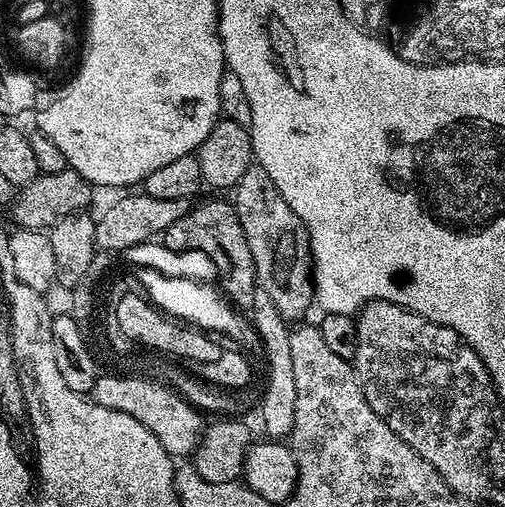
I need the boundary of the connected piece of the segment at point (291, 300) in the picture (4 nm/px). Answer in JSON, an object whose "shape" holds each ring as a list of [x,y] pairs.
{"shape":[[[253,163],[246,174],[242,174],[242,178],[236,183],[234,195],[238,222],[242,222],[246,246],[250,246],[250,254],[256,263],[259,291],[268,295],[284,320],[303,321],[307,317],[304,315],[307,314],[308,307],[313,307],[314,304],[314,285],[312,247],[302,218],[298,218],[298,214],[294,214],[290,206],[286,206],[286,198],[278,194],[278,186],[274,186],[270,174],[266,174],[260,164]]]}

